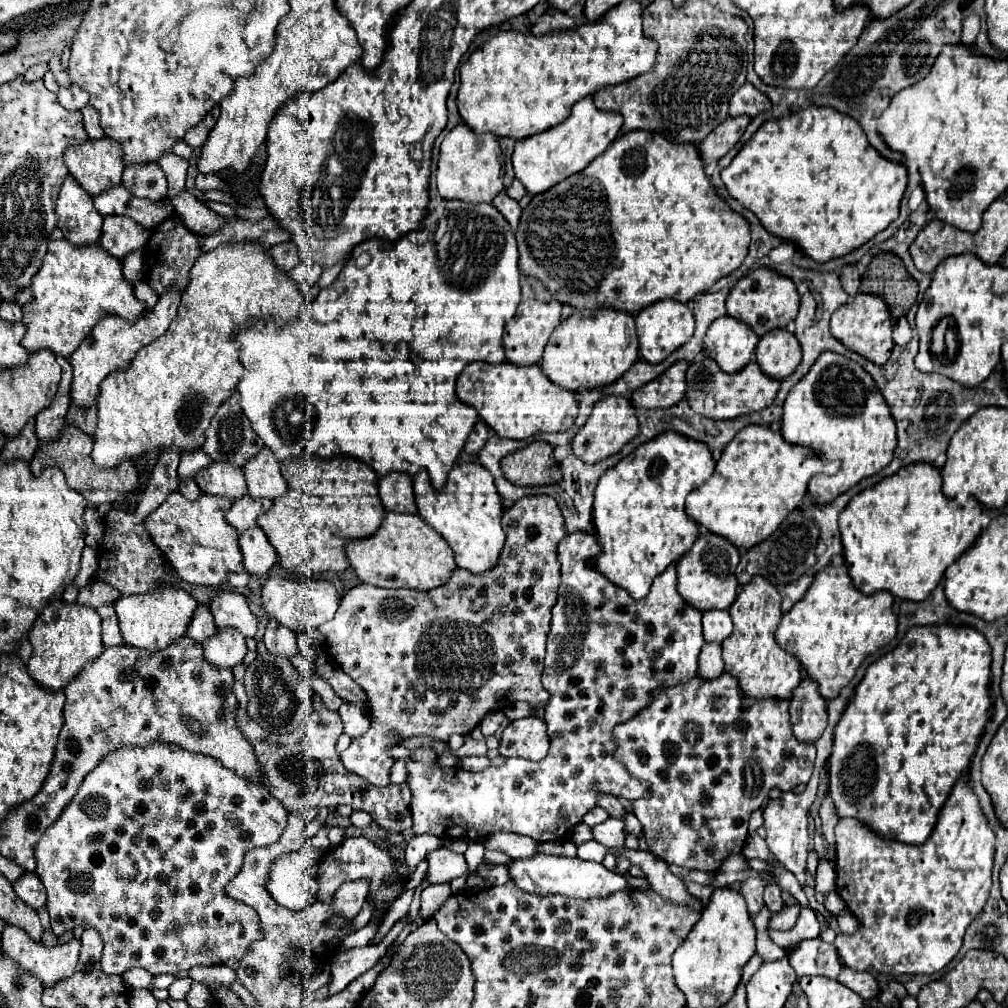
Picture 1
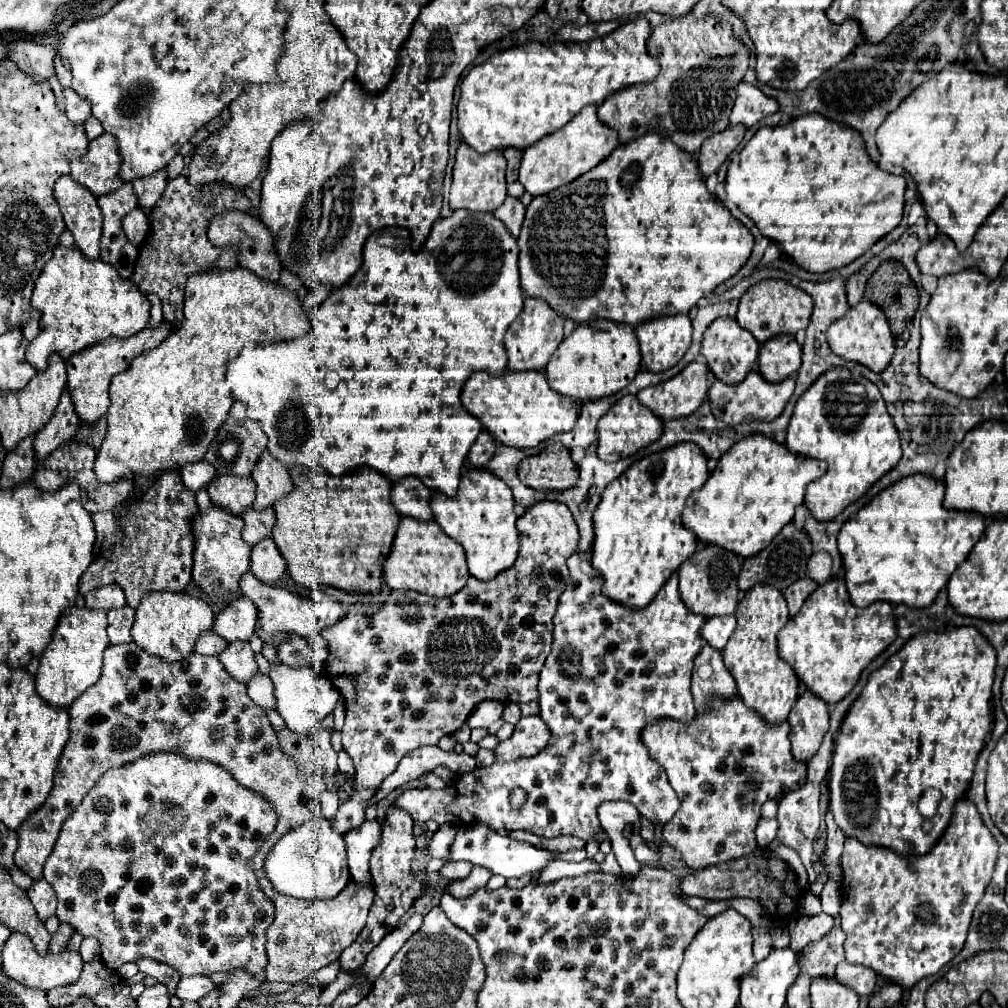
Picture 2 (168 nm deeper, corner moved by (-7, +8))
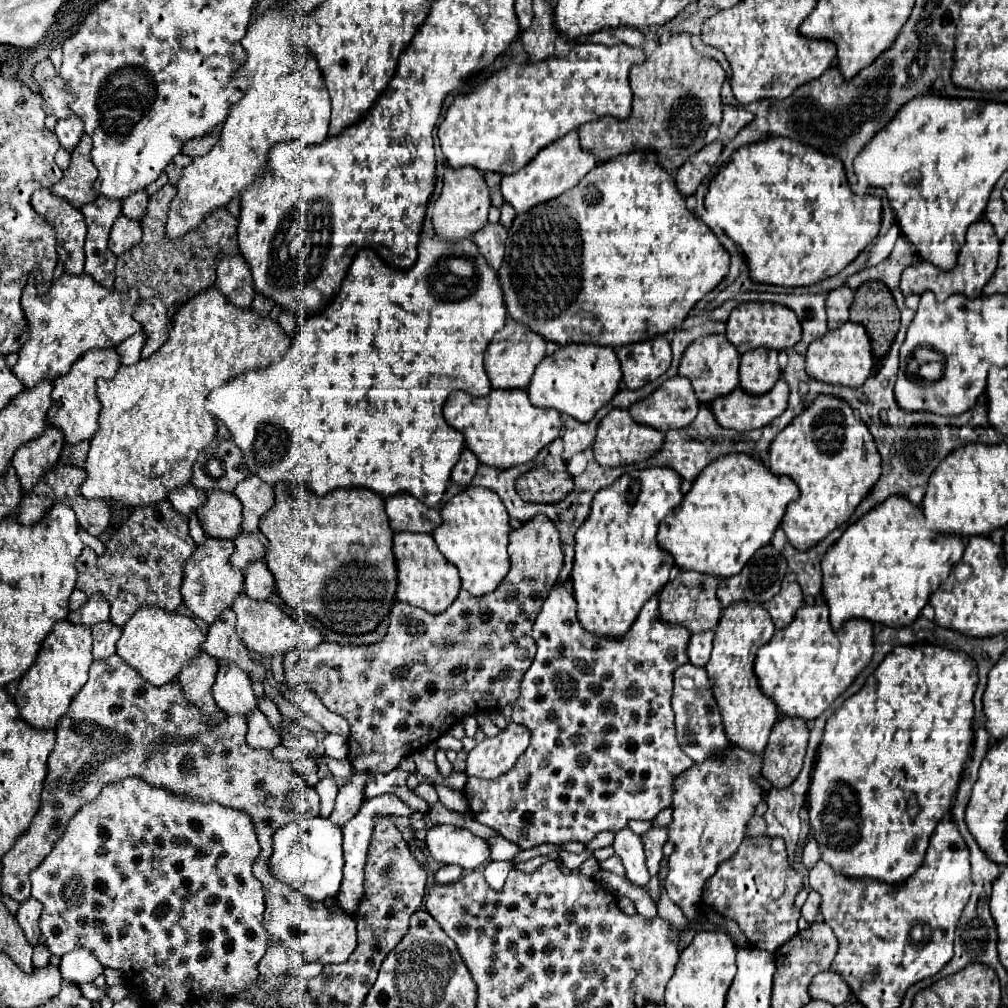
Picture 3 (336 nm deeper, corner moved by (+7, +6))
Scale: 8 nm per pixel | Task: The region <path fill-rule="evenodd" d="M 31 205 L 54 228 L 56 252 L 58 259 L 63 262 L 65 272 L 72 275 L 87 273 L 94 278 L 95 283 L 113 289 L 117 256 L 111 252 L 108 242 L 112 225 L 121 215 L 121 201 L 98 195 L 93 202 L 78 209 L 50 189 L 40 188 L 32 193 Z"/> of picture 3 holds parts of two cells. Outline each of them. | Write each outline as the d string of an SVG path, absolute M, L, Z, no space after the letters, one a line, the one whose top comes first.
M40 188L32 193L31 205L34 211L40 214L50 227L55 230L55 238L57 241L56 252L58 259L63 262L65 272L72 275L84 273L85 268L85 236L87 234L87 226L80 209L72 206L65 198L56 196L48 188Z
M98 195L80 212L87 226L84 273L102 287L113 289L117 256L111 252L108 242L112 225L121 215L121 201Z

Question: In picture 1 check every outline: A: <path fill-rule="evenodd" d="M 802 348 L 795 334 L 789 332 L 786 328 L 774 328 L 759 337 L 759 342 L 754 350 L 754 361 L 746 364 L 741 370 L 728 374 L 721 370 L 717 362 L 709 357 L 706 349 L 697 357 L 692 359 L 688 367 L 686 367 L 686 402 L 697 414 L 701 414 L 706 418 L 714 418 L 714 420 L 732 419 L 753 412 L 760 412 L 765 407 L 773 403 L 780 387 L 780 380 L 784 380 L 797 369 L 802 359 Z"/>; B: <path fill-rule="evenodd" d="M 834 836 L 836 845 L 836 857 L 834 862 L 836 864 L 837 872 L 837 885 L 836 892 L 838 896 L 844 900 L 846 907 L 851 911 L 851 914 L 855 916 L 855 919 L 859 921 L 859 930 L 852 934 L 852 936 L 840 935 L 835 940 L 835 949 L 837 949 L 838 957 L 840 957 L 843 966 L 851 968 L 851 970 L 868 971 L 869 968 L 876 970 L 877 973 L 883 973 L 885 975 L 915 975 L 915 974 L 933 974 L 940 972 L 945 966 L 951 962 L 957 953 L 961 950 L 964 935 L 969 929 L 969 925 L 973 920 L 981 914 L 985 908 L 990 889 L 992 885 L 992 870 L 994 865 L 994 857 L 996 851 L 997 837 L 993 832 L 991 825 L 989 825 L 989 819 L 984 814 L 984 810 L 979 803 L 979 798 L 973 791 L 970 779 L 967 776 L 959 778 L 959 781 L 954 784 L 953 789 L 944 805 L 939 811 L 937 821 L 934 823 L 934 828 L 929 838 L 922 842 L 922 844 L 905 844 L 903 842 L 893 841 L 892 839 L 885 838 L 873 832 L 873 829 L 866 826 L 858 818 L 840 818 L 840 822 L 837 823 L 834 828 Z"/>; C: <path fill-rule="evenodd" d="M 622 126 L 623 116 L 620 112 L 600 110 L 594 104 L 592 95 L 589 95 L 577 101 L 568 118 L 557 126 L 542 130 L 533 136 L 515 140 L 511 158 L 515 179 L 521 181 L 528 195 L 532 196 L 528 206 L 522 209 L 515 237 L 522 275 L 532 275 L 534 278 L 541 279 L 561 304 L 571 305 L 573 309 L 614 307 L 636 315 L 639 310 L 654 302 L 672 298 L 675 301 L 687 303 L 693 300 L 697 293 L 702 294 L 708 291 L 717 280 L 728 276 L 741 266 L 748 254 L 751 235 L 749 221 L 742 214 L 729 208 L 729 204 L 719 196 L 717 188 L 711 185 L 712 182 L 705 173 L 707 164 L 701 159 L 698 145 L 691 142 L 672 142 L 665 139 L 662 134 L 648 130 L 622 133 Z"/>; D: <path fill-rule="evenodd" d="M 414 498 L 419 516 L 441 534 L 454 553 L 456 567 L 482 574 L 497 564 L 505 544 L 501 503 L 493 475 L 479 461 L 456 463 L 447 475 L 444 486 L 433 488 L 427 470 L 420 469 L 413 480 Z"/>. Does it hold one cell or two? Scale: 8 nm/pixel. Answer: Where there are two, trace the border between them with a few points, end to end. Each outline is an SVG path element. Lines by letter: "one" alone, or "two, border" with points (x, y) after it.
A: two, border (754, 360), (766, 375), (779, 381)
B: one
C: two, border (621, 132), (582, 169), (565, 177), (546, 190), (536, 193), (532, 197)
D: one

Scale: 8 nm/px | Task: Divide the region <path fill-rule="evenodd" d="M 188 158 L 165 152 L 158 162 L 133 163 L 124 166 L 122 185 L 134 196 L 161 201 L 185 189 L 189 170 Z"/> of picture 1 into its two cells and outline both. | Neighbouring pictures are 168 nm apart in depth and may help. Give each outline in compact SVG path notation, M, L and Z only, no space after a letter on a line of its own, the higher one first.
M173 151L165 152L158 160L159 166L163 169L163 173L167 177L168 195L173 197L180 190L185 189L185 180L189 170L188 158L177 156Z
M158 162L133 163L124 166L122 185L134 196L161 201L168 195L168 182Z

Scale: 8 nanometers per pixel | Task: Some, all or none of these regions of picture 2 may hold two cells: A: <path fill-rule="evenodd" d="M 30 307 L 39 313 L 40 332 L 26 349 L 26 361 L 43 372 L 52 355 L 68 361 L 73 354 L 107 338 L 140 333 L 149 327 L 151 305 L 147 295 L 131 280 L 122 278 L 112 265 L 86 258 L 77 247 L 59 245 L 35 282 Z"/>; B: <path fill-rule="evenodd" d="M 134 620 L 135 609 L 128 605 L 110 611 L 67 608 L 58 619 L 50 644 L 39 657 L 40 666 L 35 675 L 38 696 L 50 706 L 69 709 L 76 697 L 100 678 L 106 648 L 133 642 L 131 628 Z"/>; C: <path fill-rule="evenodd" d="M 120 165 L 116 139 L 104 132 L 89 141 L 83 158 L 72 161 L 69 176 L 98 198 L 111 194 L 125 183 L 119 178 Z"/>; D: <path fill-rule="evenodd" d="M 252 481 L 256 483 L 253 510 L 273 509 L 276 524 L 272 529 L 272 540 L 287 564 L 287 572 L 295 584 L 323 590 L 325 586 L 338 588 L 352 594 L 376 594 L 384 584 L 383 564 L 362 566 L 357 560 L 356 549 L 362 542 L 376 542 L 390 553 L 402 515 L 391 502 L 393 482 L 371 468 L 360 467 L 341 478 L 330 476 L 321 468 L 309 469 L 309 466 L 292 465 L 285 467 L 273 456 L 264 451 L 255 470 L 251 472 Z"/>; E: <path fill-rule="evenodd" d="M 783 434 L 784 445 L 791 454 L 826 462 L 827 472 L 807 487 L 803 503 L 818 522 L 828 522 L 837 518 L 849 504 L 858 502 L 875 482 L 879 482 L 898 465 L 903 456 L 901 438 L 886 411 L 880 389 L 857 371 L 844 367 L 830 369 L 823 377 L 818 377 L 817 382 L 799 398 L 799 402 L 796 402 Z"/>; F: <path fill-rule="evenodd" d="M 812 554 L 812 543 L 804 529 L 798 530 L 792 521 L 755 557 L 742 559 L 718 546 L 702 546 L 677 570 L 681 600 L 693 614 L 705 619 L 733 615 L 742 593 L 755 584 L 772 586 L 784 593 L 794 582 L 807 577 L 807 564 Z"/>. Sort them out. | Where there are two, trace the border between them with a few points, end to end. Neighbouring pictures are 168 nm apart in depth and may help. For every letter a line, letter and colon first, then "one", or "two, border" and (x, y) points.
A: one
B: two, border (107, 611), (106, 635), (109, 644)
C: one
D: two, border (288, 467), (289, 478), (293, 487), (274, 503), (273, 508)
E: one
F: two, border (744, 559), (741, 563), (736, 584), (742, 592)

